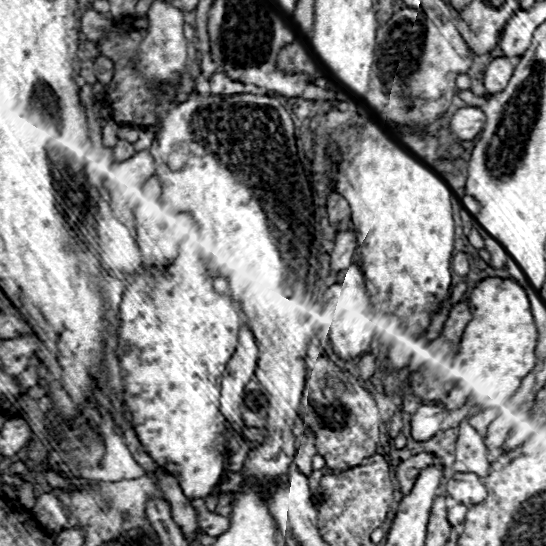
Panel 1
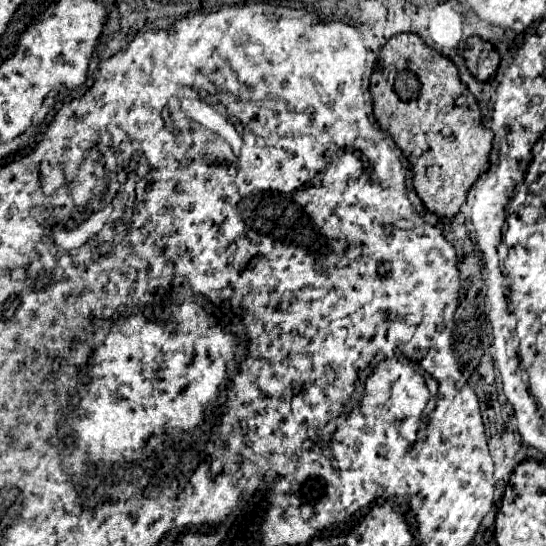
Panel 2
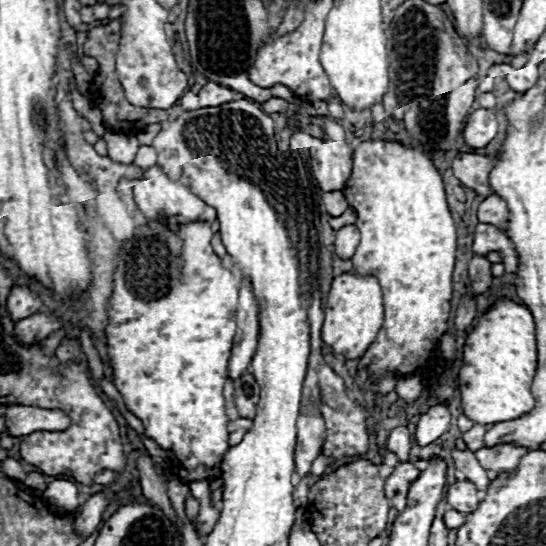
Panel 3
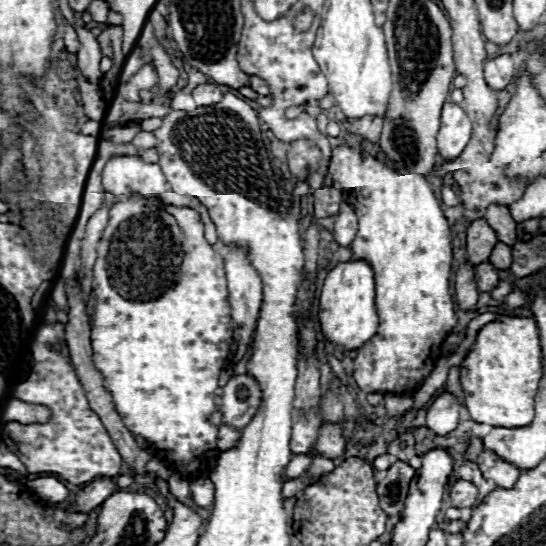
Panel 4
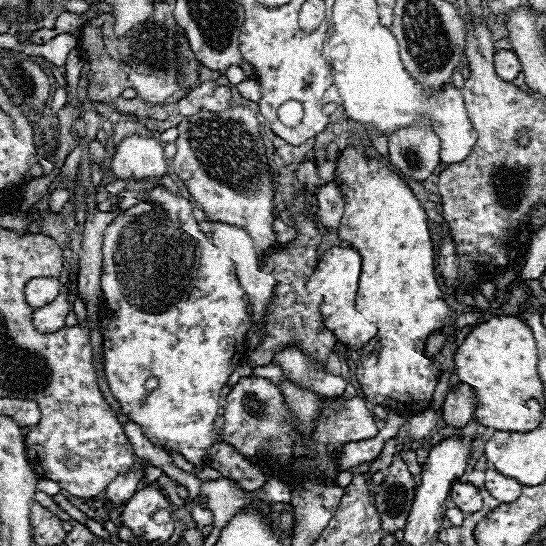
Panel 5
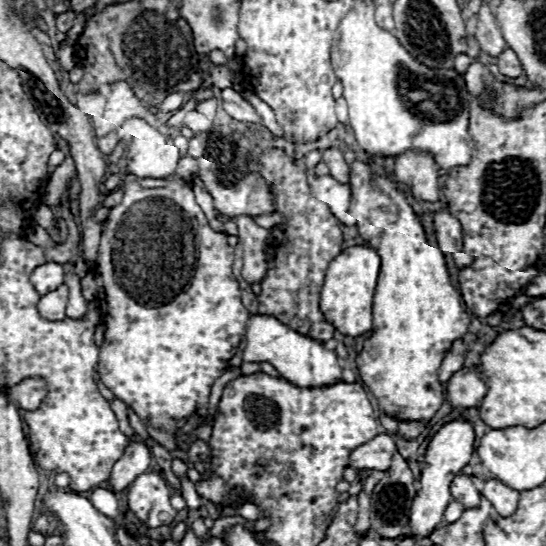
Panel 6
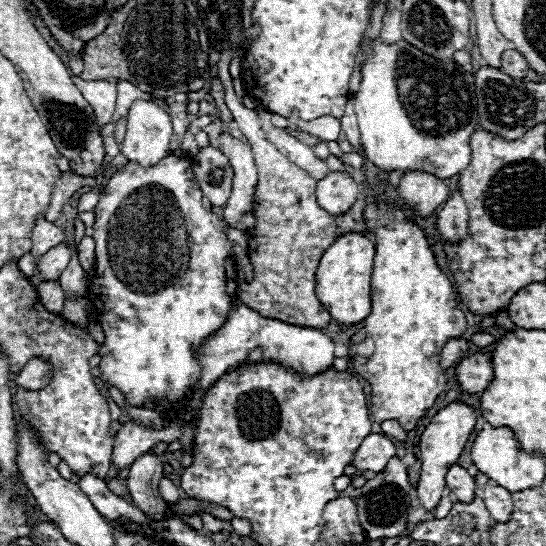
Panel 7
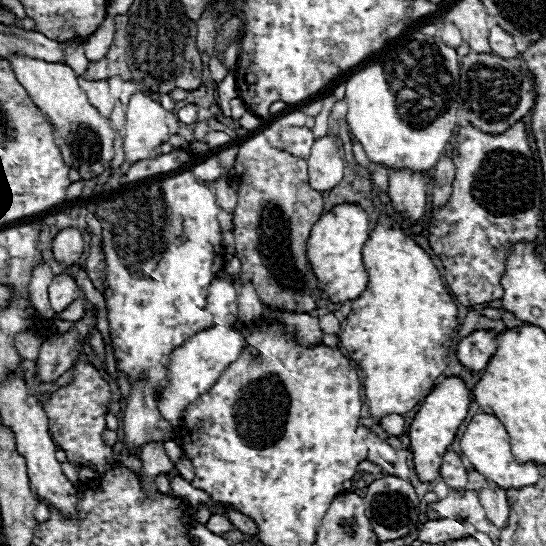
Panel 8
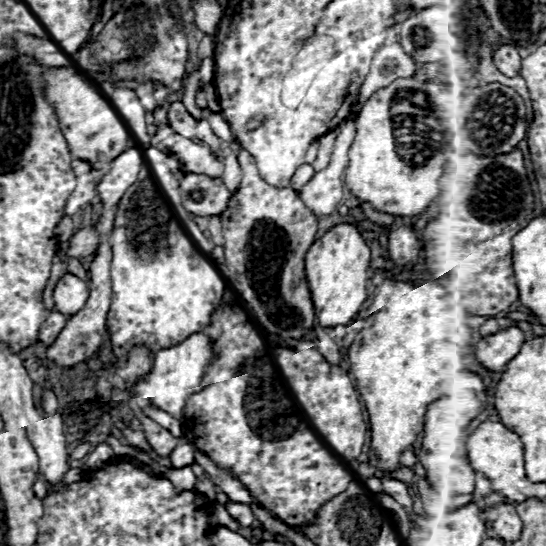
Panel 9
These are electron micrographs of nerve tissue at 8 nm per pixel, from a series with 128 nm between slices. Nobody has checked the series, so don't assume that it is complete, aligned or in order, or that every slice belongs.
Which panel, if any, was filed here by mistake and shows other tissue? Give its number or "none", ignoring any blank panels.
2

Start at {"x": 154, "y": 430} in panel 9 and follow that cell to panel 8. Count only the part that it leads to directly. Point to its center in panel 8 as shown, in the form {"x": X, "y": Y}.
{"x": 155, "y": 461}

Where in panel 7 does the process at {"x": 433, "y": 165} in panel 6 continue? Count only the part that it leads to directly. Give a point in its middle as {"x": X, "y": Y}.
{"x": 424, "y": 192}

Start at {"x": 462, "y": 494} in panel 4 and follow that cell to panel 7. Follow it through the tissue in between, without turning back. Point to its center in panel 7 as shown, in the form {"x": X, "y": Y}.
{"x": 460, "y": 483}

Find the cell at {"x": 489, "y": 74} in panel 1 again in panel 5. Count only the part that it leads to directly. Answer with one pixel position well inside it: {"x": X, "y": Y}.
{"x": 508, "y": 67}

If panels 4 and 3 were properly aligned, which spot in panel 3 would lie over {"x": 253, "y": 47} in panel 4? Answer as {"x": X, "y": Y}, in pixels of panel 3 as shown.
{"x": 261, "y": 52}

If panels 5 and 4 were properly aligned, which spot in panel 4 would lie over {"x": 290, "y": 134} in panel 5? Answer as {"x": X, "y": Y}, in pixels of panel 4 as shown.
{"x": 283, "y": 137}

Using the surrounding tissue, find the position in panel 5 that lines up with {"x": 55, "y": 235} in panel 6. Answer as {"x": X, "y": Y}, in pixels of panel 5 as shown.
{"x": 58, "y": 237}

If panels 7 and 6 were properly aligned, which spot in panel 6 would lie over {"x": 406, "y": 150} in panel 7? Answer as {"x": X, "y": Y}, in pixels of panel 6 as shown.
{"x": 400, "y": 147}

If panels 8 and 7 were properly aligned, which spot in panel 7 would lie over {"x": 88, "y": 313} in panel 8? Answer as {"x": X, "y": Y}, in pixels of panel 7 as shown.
{"x": 84, "y": 313}

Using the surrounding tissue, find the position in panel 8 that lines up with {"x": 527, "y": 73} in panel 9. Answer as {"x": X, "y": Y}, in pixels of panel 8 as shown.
{"x": 524, "y": 53}

